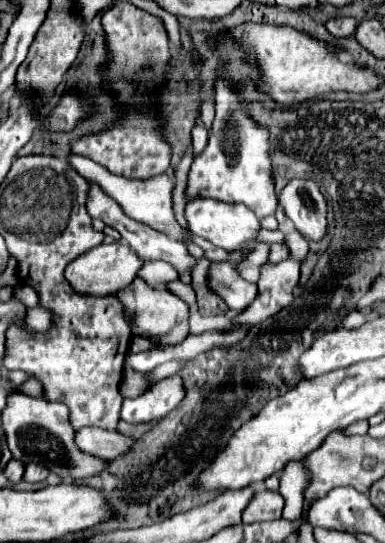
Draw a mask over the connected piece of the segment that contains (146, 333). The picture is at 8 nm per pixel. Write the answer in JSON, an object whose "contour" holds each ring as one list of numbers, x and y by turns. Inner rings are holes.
{"contour":[[136,277,128,287,120,289,118,299,132,319,132,333,142,337,156,337,162,343,180,343,188,335,188,305,164,287,150,287,144,279]]}

